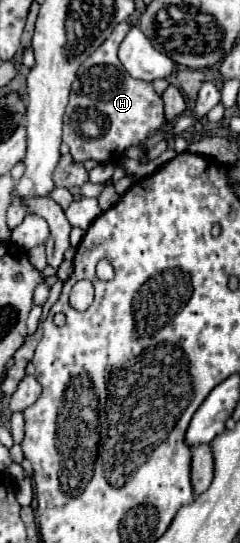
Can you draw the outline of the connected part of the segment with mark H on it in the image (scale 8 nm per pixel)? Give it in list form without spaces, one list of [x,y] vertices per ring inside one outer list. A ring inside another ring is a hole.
[[[127,22],[117,24],[111,36],[77,70],[63,118],[63,142],[71,148],[71,156],[77,162],[113,162],[129,146],[155,136],[165,124],[163,100],[153,90],[153,84],[131,78],[117,58],[117,48],[129,30]]]

